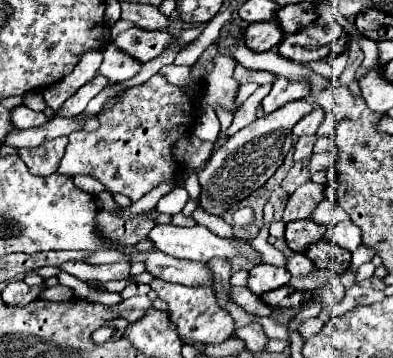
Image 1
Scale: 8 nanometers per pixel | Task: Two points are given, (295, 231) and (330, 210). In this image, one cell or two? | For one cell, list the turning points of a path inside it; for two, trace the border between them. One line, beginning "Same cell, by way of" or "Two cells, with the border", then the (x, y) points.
Two cells, with the border (310, 217), (312, 220), (314, 220), (314, 222), (317, 222), (318, 224), (325, 224), (328, 227)

